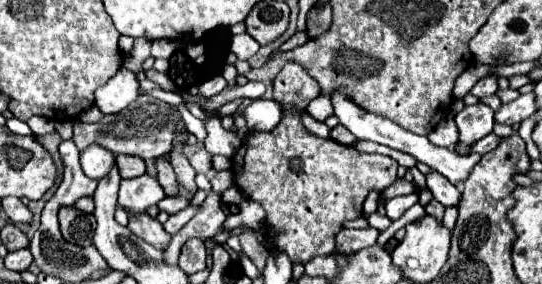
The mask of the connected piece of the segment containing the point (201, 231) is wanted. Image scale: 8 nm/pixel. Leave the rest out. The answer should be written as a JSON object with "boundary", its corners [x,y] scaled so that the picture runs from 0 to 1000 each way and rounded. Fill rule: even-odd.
{"boundary":[[[386,676],[367,754],[360,754],[319,838],[315,859],[304,880],[304,915],[312,915],[315,930],[327,930],[330,915],[330,887],[338,873],[338,859],[349,838],[367,838],[367,845],[382,845],[393,824],[400,824],[400,810],[408,803],[408,789],[415,782],[419,754],[408,739],[408,725],[400,718],[400,683]]]}

